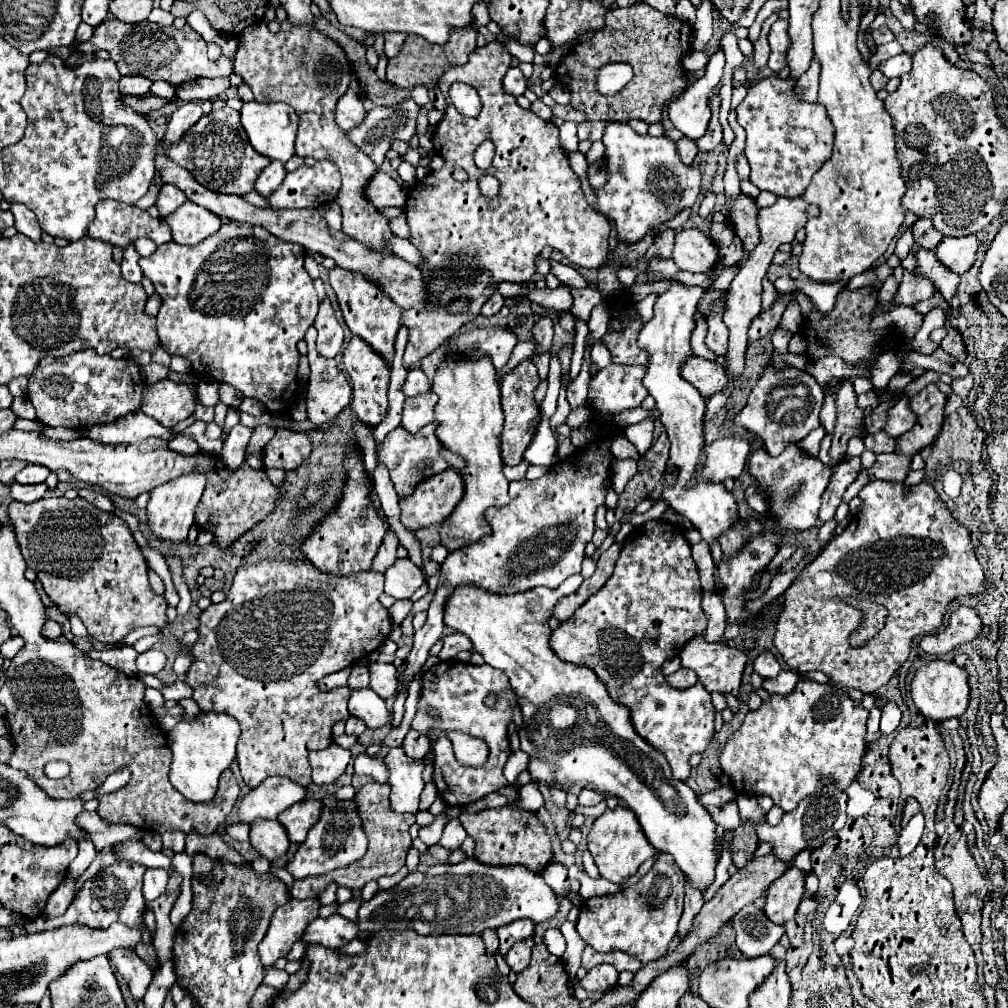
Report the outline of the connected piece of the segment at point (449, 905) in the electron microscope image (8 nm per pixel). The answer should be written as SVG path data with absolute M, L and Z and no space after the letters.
M465 859L457 865L433 865L429 871L407 875L397 887L379 891L371 901L361 903L359 921L351 923L341 915L329 919L315 919L301 935L307 945L323 945L339 949L361 931L377 933L379 929L415 929L419 935L481 935L485 929L499 929L517 919L531 919L535 923L551 919L559 911L559 903L551 887L539 873L531 873L523 865L491 867L475 859Z

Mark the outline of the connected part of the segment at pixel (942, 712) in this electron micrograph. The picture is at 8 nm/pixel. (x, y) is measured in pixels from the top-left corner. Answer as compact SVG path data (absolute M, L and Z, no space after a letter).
M933 659L925 667L921 667L913 681L911 681L911 697L917 707L917 711L931 721L943 723L951 717L961 717L969 705L969 683L967 683L967 671L957 667L953 661Z

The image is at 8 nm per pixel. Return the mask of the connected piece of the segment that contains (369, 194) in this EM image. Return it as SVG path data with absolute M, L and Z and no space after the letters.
M383 171L375 173L371 181L365 187L365 199L377 209L383 207L403 207L405 205L405 193L401 185L385 175Z

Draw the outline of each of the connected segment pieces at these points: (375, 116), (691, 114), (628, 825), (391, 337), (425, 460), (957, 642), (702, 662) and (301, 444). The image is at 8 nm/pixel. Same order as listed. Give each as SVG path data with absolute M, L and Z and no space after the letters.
M407 99L393 107L373 107L367 113L363 125L347 131L347 137L351 137L351 141L363 153L367 153L380 170L385 153L389 151L389 143L393 139L409 141L415 135L419 113L421 107L417 107L413 99Z
M715 53L707 63L705 77L695 81L679 99L669 105L669 119L673 127L691 141L697 141L707 131L711 117L711 111L707 111L707 101L711 99L715 85L721 81L723 65L723 53Z
M627 807L607 809L601 817L597 817L595 823L591 825L589 835L587 835L587 847L593 855L599 875L613 883L623 883L627 877L635 875L635 871L639 869L639 865L645 859L657 855L657 849L647 841L635 813Z
M335 267L329 273L329 283L337 295L339 307L343 311L343 319L347 323L347 327L351 329L353 335L359 335L363 341L367 341L387 363L393 361L393 343L395 343L395 335L401 327L399 319L401 319L401 309L383 293L379 291L373 283L369 283L367 279L359 277L359 273L349 273L347 269Z
M433 423L425 425L417 433L407 433L403 427L397 427L381 443L377 443L377 465L387 467L389 477L395 485L397 497L407 499L419 483L423 483L425 479L447 469L447 463L441 459L439 451L441 451L441 447L439 447L439 439L435 437Z
M961 605L949 617L949 627L939 629L939 633L933 633L933 637L923 637L919 647L933 657L941 657L965 643L971 643L981 633L981 627L983 623L977 611Z
M701 637L691 639L681 651L681 665L693 669L709 693L731 693L739 697L741 675L747 655L723 643L707 643Z
M277 429L275 437L263 449L263 461L267 469L295 469L311 453L311 441L307 433L295 433L289 429Z

